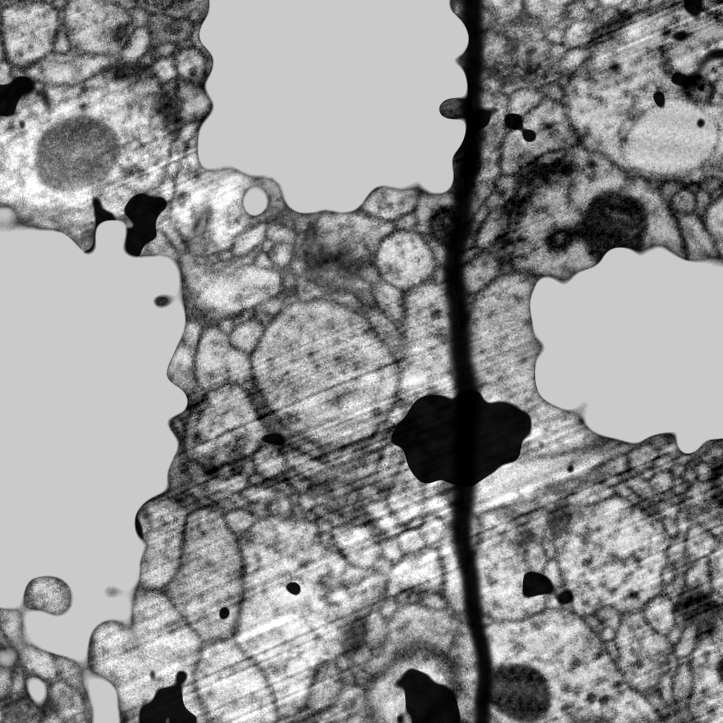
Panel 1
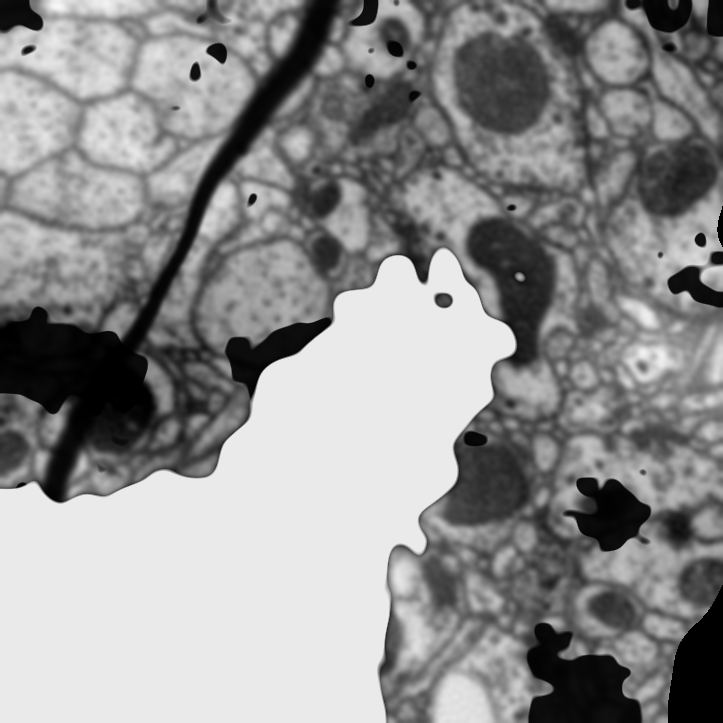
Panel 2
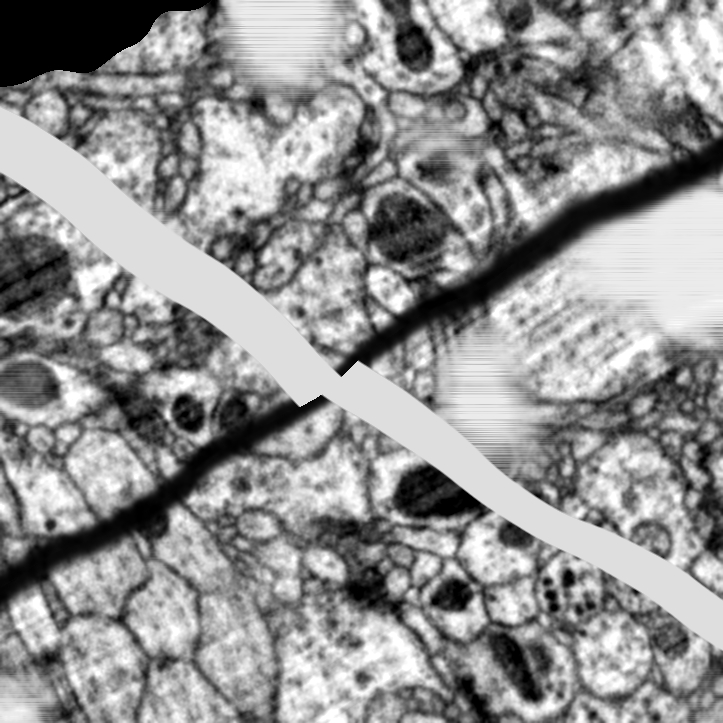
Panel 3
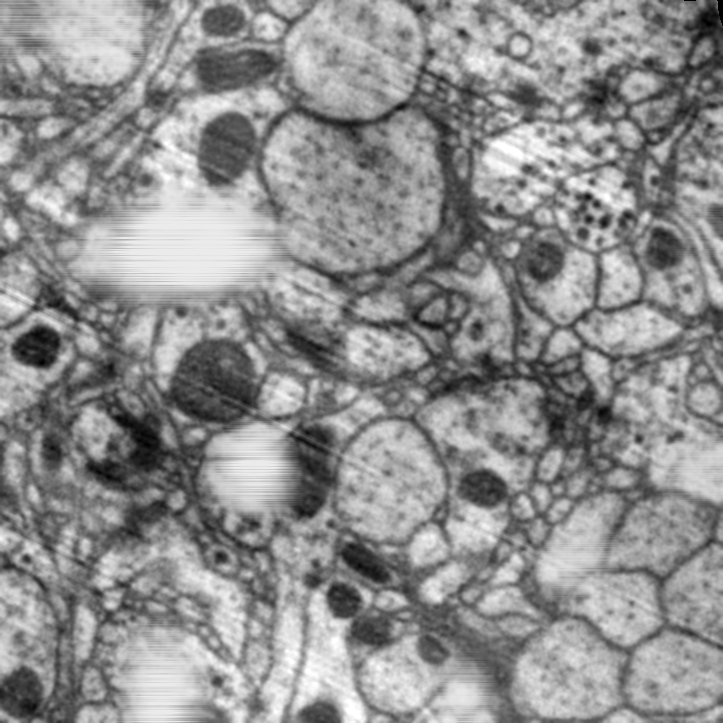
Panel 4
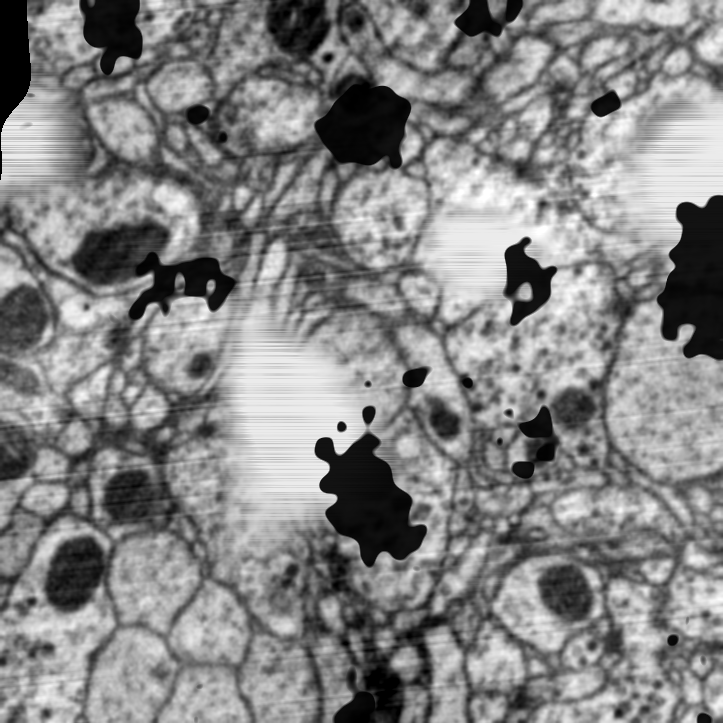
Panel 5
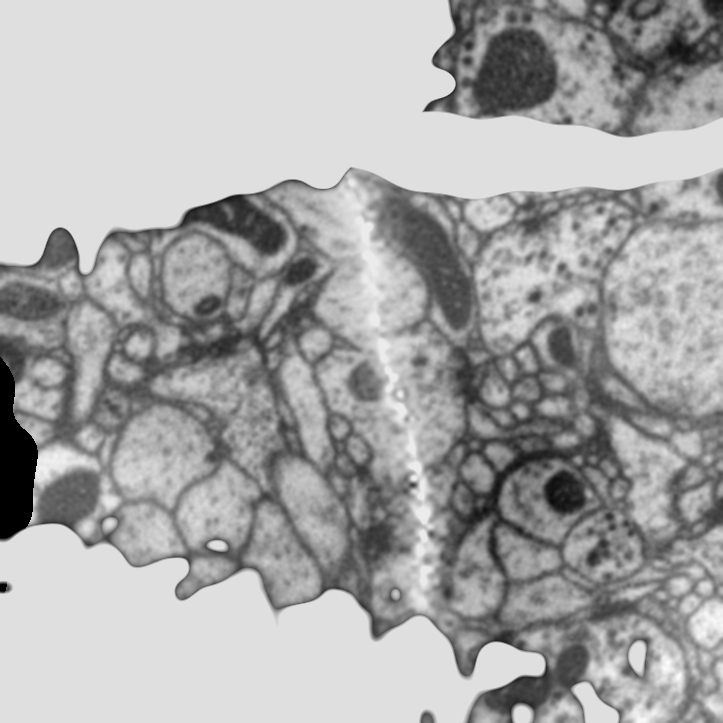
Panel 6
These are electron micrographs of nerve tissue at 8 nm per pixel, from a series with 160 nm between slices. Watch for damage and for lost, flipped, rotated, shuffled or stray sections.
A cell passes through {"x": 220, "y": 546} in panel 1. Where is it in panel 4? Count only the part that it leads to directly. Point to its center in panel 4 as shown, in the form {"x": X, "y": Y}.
{"x": 657, "y": 531}

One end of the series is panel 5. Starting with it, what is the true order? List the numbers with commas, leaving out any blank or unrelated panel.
5, 6, 4, 3, 2, 1

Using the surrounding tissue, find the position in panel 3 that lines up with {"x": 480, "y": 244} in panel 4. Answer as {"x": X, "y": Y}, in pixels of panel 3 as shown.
{"x": 545, "y": 442}

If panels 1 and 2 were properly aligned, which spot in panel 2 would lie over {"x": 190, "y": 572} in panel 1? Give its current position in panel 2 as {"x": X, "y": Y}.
{"x": 99, "y": 170}

